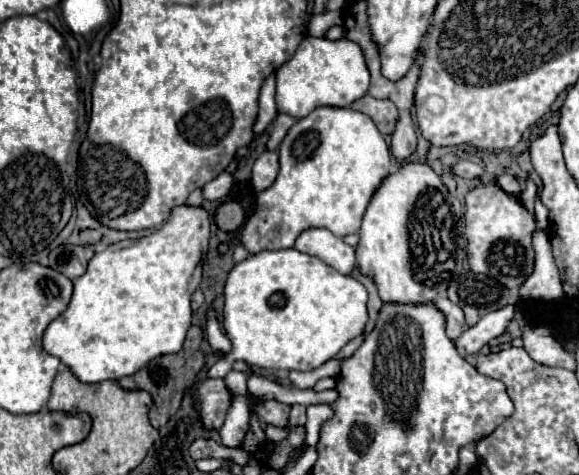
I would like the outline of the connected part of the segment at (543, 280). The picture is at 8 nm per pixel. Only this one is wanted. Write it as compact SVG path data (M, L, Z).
M537 199L535 203L535 215L537 215L537 231L533 235L533 247L535 247L535 271L527 277L527 281L521 285L519 295L531 297L539 301L555 301L563 297L563 287L559 279L557 265L553 261L551 241L545 233L549 221L547 221L547 207Z

